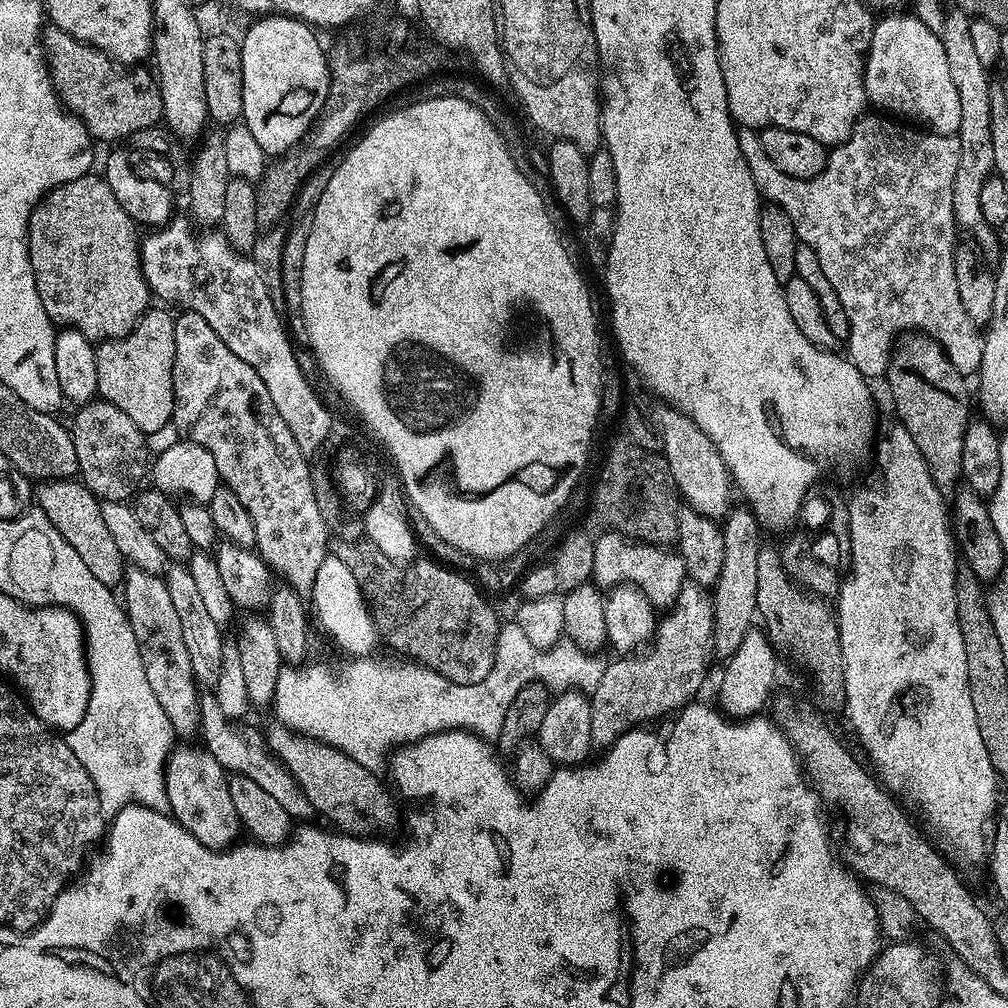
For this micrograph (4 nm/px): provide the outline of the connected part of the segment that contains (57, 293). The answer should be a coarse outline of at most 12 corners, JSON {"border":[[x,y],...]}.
{"border":[[96,174],[28,219],[53,325],[117,340],[150,307],[137,225]]}

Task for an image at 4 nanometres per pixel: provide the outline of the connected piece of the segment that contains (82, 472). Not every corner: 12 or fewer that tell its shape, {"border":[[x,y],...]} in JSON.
{"border":[[103,398],[70,431],[79,479],[131,501],[150,472],[147,435]]}

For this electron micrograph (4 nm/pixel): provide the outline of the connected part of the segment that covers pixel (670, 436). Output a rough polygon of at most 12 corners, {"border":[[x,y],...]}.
{"border":[[655,409],[683,503],[723,521],[734,485],[722,454],[685,412]]}

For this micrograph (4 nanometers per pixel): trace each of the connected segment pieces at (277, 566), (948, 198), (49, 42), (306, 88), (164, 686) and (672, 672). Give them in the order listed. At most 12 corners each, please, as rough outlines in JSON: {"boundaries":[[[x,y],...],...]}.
{"boundaries":[[[197,312],[174,326],[172,423],[214,454],[255,551],[311,593],[330,555],[309,457]],[[861,116],[809,180],[738,146],[850,318],[846,359],[898,337],[975,377],[950,272],[960,143]],[[61,28],[42,32],[60,103],[93,141],[157,127],[160,86]],[[268,14],[240,40],[242,122],[296,148],[327,98],[326,48]],[[129,567],[122,604],[177,737],[202,692],[167,579]],[[686,582],[647,648],[590,693],[593,745],[691,703],[712,597]]]}

